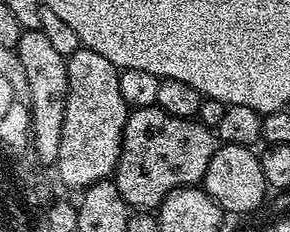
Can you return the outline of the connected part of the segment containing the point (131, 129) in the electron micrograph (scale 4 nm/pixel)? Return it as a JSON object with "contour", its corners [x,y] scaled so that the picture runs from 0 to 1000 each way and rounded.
{"contour":[[[538,457],[462,466],[431,517],[403,737],[383,772],[448,901],[528,905],[590,819],[690,797],[752,634],[738,556],[676,509],[603,509],[603,491],[576,491],[576,474]]]}

